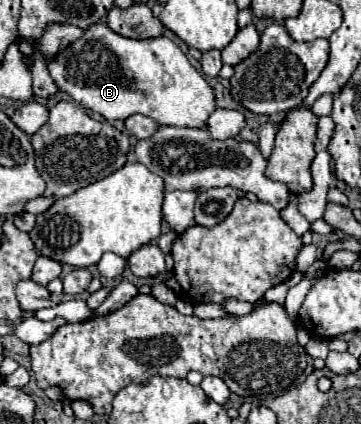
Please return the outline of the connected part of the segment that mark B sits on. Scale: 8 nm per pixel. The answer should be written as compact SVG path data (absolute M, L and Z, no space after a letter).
M95 24L47 66L59 90L109 122L143 114L163 126L205 128L207 116L215 110L213 88L167 36L135 40L119 36L107 24Z

